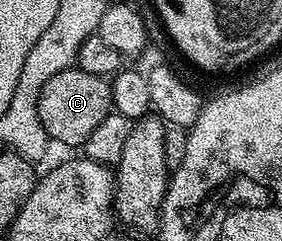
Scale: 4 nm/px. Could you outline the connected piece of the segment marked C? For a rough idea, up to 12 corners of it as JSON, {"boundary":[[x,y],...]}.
{"boundary":[[77,66],[45,83],[50,139],[78,149],[112,112],[111,85]]}

